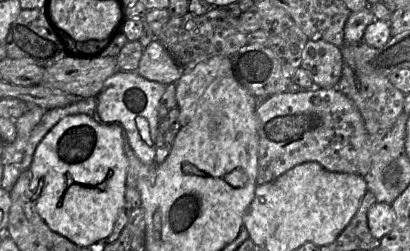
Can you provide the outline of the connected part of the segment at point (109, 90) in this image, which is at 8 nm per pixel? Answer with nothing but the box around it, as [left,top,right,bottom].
[96,71,165,165]

